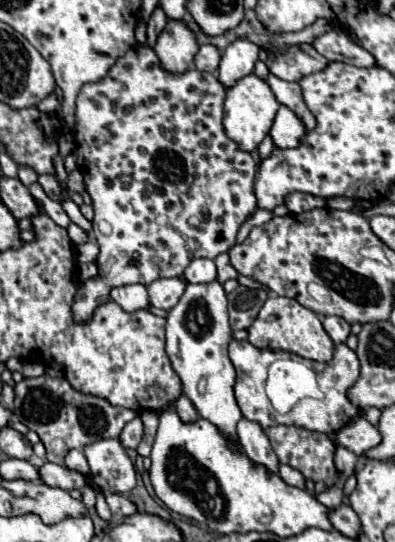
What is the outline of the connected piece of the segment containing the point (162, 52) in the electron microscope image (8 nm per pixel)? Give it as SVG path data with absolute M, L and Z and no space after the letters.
M168 20L154 44L162 66L172 72L188 70L188 66L194 64L198 48L194 32L182 20Z

